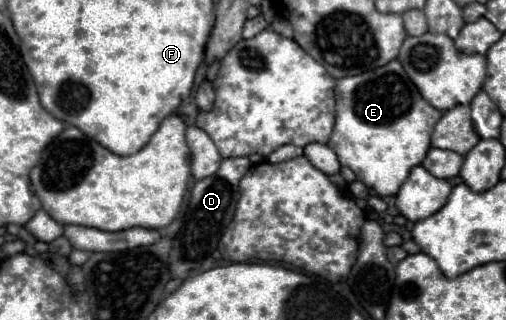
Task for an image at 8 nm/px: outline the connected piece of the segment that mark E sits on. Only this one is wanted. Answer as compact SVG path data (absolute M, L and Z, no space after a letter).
M399 60L367 74L337 80L335 98L337 116L329 148L339 156L341 166L351 168L357 180L377 196L395 196L407 174L423 162L431 148L431 130L443 112L435 110L419 94Z

